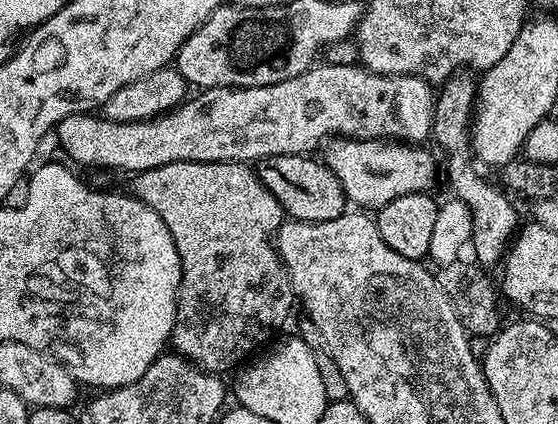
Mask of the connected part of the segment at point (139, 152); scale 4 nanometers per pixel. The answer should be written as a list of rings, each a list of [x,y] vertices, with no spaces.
[[[316,64],[301,76],[293,76],[293,80],[281,80],[281,84],[273,84],[272,86],[240,86],[238,88],[213,86],[200,89],[196,94],[199,94],[196,98],[194,96],[188,97],[182,106],[177,106],[174,110],[170,110],[167,114],[161,114],[157,118],[150,118],[147,122],[114,122],[95,112],[69,114],[65,120],[59,122],[57,127],[59,146],[72,158],[72,160],[70,159],[72,163],[80,162],[83,166],[104,166],[107,170],[138,172],[140,170],[148,170],[149,168],[161,168],[165,164],[173,164],[174,162],[245,162],[251,164],[258,159],[277,156],[278,154],[310,155],[336,136],[341,138],[386,138],[388,140],[395,140],[400,137],[399,129],[402,126],[402,141],[412,144],[423,144],[431,138],[436,91],[433,89],[432,83],[425,81],[424,78],[418,78],[416,74],[397,74],[394,76],[374,74],[372,70],[367,69],[362,64],[354,66]]]

